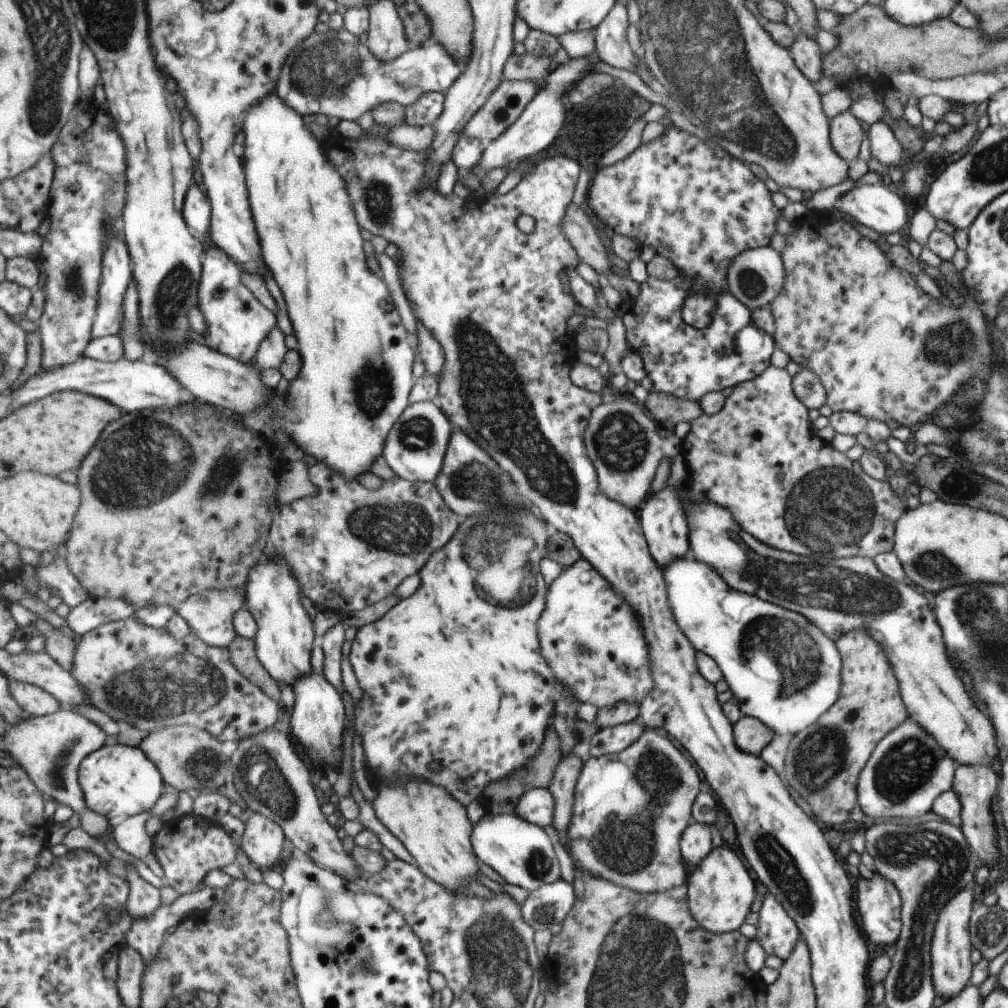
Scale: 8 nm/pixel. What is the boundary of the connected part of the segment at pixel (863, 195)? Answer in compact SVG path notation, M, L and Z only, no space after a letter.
M886 181L871 185L855 184L850 192L844 193L839 198L839 210L845 215L850 215L856 223L879 233L882 237L905 229L905 222L907 222L905 203L899 196L889 192L886 188Z

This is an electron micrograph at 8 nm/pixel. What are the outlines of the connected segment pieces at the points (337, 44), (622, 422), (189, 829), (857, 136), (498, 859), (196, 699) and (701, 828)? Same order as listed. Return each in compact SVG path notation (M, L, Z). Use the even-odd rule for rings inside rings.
M329 28L326 33L313 33L299 48L292 51L281 70L276 94L302 116L325 115L325 118L355 121L365 112L375 111L377 106L395 102L401 107L413 105L424 93L444 95L460 74L461 65L453 59L448 51L436 42L412 47L393 61L380 61L368 50L367 42L358 42L358 38L347 30L342 33Z
M623 393L613 402L602 403L587 420L583 437L587 458L597 470L597 485L603 495L629 509L635 508L649 490L655 468L663 459L661 438L647 412Z
M191 814L163 823L162 830L155 837L153 853L164 871L163 885L172 887L180 895L187 895L199 888L211 870L237 863L239 848L222 825Z
M848 110L837 114L831 120L829 129L832 150L844 162L851 162L857 158L864 132L864 126Z
M485 812L471 838L479 862L501 876L505 883L521 887L529 893L560 879L555 850L547 834L541 827L527 823L515 814L491 815Z
M134 617L121 621L109 622L99 626L96 630L89 632L79 638L76 661L74 662L74 676L80 681L85 691L92 698L92 704L103 713L107 714L112 720L126 726L133 726L140 730L164 729L169 725L194 725L196 728L207 730L211 735L215 735L222 742L236 741L244 737L252 737L255 734L263 733L272 729L279 720L279 710L283 707L282 703L270 698L260 687L251 683L231 662L230 651L225 648L208 647L195 634L187 636L185 639L175 639L166 628L152 628L141 623Z
M694 822L684 831L679 848L684 858L685 871L691 873L712 850L708 826Z

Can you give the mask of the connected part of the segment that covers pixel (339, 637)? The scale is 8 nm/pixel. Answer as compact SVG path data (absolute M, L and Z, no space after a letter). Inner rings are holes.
M340 623L332 630L329 630L324 637L322 650L324 652L324 676L339 691L343 690L343 678L341 678L341 645L345 642L346 628Z

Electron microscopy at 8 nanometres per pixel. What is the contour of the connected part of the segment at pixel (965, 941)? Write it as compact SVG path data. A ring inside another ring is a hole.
M971 888L961 890L949 901L949 906L941 910L941 918L937 918L936 927L933 930L933 982L937 982L937 995L949 1001L957 997L961 990L969 984L971 974L971 942L969 942L969 914L971 914Z

